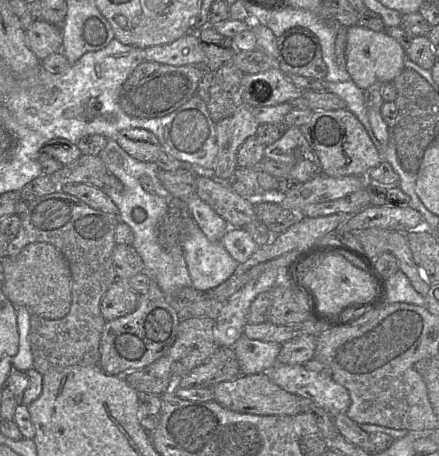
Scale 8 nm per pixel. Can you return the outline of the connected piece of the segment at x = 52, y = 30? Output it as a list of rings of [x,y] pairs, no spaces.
[[[35,19],[26,30],[26,40],[31,51],[40,61],[62,50],[63,39],[60,26],[42,19]]]

